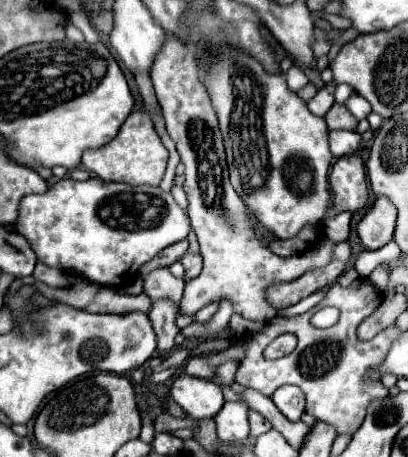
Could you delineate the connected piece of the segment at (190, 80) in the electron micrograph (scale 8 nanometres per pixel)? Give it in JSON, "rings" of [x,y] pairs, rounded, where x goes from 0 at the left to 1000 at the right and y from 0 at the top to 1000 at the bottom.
{"rings":[[[429,77],[404,81],[395,112],[385,116],[370,151],[385,221],[400,239],[409,287],[434,317],[444,357],[453,361],[453,422],[463,440],[463,479],[483,514],[498,589],[453,628],[444,654],[444,681],[478,689],[502,667],[556,654],[571,681],[615,702],[664,702],[679,676],[654,659],[654,632],[679,619],[708,619],[738,606],[748,593],[801,580],[816,562],[826,532],[797,523],[782,527],[767,549],[684,562],[674,558],[625,505],[625,484],[596,440],[581,431],[561,400],[561,374],[551,357],[551,326],[537,287],[532,247],[517,230],[512,204],[488,173],[488,147],[478,138],[473,107],[449,98]]]}

